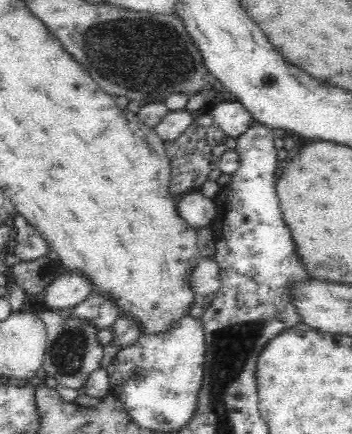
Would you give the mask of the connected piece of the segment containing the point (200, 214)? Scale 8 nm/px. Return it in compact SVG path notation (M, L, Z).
M200 191L183 193L175 199L179 216L194 229L211 227L217 214L213 199L207 198Z

